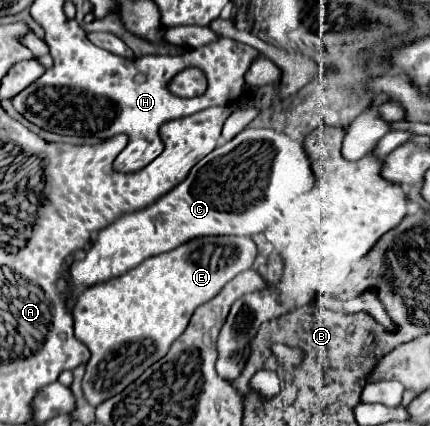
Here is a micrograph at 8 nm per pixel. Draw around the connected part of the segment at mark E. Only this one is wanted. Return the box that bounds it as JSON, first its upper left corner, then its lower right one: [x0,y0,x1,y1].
[73,236,257,406]

